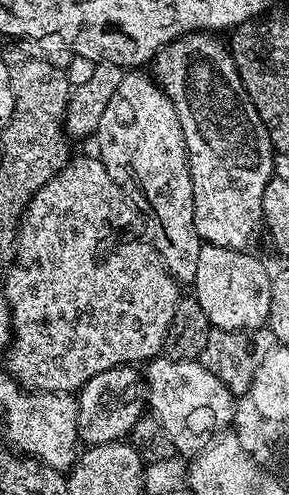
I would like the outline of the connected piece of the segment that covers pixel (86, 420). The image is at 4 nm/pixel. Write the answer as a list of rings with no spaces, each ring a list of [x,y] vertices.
[[[134,365],[114,366],[105,372],[97,372],[93,380],[89,380],[77,391],[79,403],[79,437],[88,447],[100,446],[106,442],[118,442],[130,435],[133,424],[145,414],[145,378],[139,374]]]

